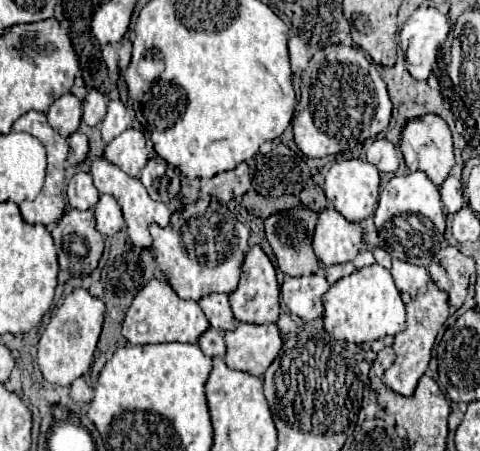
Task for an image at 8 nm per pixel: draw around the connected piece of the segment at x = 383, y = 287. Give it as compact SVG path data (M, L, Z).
M379 264L361 268L355 274L337 280L323 294L321 300L325 308L323 328L333 340L345 344L369 344L405 330L405 304L401 302L399 290L389 270L385 270Z

